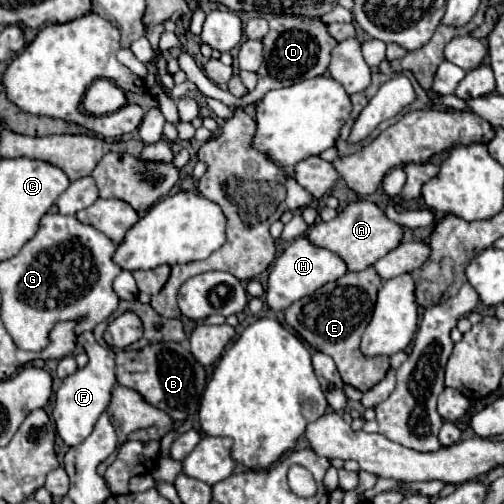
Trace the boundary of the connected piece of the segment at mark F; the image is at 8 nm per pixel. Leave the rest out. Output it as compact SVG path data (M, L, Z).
M82 333L76 337L76 341L86 351L90 361L84 369L78 369L76 373L72 373L70 377L64 379L64 383L56 391L56 401L54 401L54 411L52 411L52 419L56 423L56 433L66 445L78 445L92 433L94 423L98 421L100 413L110 403L110 393L116 383L116 373L114 373L114 357L116 355L114 355L114 351L104 349L92 337L92 333Z

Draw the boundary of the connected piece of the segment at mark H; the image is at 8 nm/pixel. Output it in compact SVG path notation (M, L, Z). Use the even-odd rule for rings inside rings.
M298 237L286 247L286 251L272 265L266 287L266 305L272 311L286 311L292 303L300 301L306 295L312 295L322 285L340 279L344 273L346 273L346 263L338 255L334 255L328 249L314 247L306 237Z

